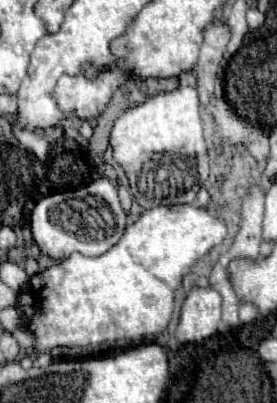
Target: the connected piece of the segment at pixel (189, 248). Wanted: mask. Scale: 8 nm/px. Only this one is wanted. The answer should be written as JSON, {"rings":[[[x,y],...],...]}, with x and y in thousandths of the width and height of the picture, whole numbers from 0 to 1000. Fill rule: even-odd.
{"rings":[[[570,509],[534,519],[484,558],[469,558],[440,593],[361,638],[303,638],[267,628],[253,643],[181,663],[159,677],[130,677],[108,692],[108,707],[87,712],[65,737],[87,767],[87,801],[130,831],[130,866],[181,871],[195,861],[310,861],[361,856],[419,841],[477,841],[520,831],[570,831],[599,816],[621,767],[628,767],[628,722],[650,707],[657,687],[693,667],[722,638],[751,633],[758,618],[801,603],[816,588],[816,553],[794,533],[708,514],[708,509]],[[94,727],[116,742],[116,757],[94,757]]]}

